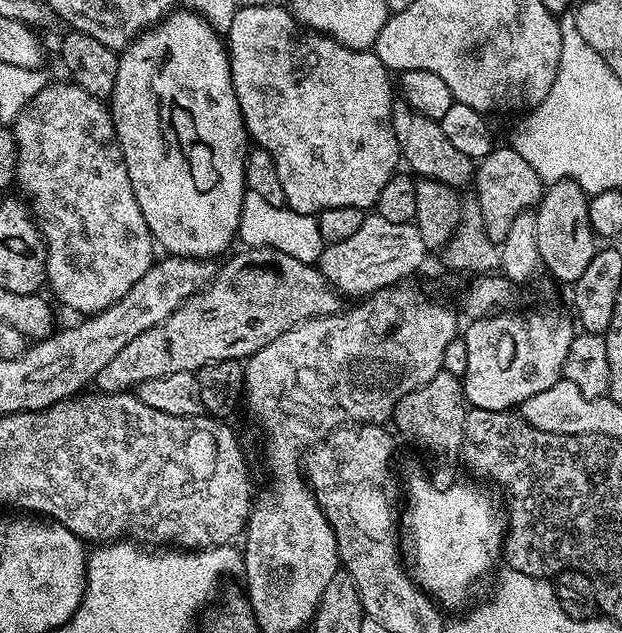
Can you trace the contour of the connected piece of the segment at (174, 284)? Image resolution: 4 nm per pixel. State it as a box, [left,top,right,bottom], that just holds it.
[19,257,217,373]

